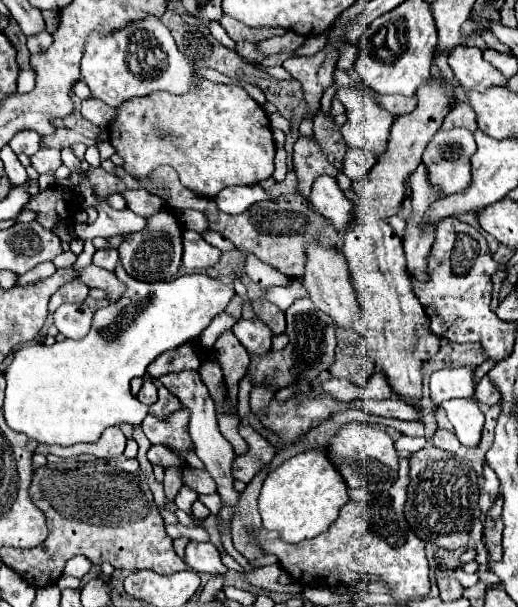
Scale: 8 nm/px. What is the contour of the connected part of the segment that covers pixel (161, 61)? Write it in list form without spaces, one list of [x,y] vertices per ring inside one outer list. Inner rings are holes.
[[[154,16],[134,22],[114,34],[90,34],[80,70],[92,96],[114,108],[130,98],[152,94],[154,90],[186,94],[202,80],[196,68],[188,64],[188,60],[176,48],[170,30],[160,18]]]

